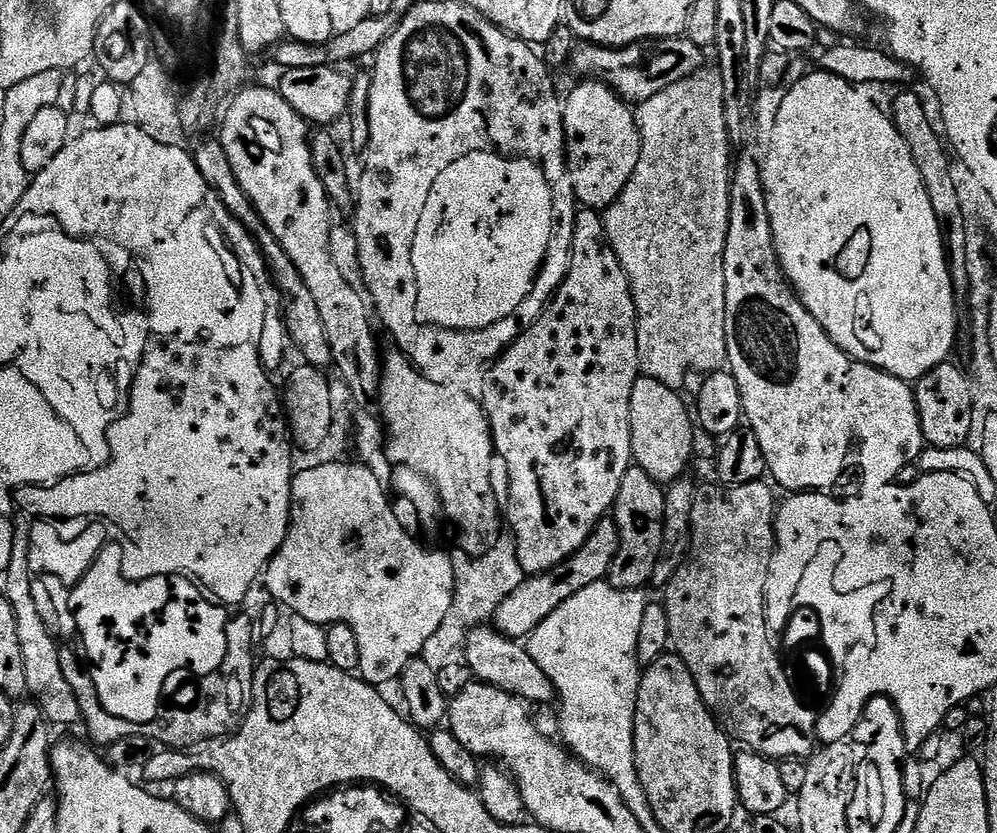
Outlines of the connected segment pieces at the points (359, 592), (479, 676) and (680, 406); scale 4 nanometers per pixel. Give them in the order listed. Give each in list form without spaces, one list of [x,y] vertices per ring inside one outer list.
[[[330,467],[330,468],[320,468],[314,472],[305,472],[304,476],[300,476],[298,481],[296,482],[295,489],[295,511],[292,514],[291,519],[288,522],[288,533],[286,534],[286,538],[284,539],[284,545],[282,545],[276,553],[278,554],[278,559],[276,559],[274,565],[272,565],[272,572],[264,577],[264,584],[266,587],[267,593],[271,596],[273,601],[281,600],[282,603],[285,604],[286,607],[289,608],[289,613],[296,613],[301,615],[302,618],[309,619],[310,622],[318,623],[323,626],[331,626],[333,624],[349,624],[350,627],[353,628],[354,634],[357,635],[358,640],[358,650],[360,651],[360,667],[358,669],[359,675],[363,680],[366,681],[367,684],[371,684],[373,686],[385,686],[384,684],[388,684],[391,682],[399,681],[400,675],[403,674],[404,668],[406,667],[411,660],[417,659],[421,655],[423,647],[426,645],[426,642],[429,641],[431,637],[433,637],[434,632],[439,630],[439,627],[442,626],[444,620],[449,619],[451,610],[452,610],[452,599],[455,596],[455,572],[454,566],[452,565],[452,557],[449,555],[447,551],[444,552],[427,552],[426,549],[423,548],[422,545],[419,544],[418,541],[415,540],[413,533],[406,529],[403,529],[402,526],[398,524],[398,519],[394,516],[393,510],[393,501],[388,498],[387,494],[384,493],[384,488],[382,485],[381,477],[378,477],[371,471],[369,468],[355,468],[355,467]]]
[[[473,627],[467,633],[463,650],[467,667],[472,669],[477,681],[500,688],[503,692],[511,692],[529,705],[548,704],[551,700],[553,703],[557,699],[556,687],[546,674],[542,674],[542,666],[538,666],[538,662],[530,658],[527,647],[511,636],[504,636],[495,627]]]
[[[641,375],[634,382],[634,390],[630,394],[630,426],[632,427],[632,459],[635,467],[646,470],[650,478],[654,478],[657,484],[667,486],[673,480],[685,475],[689,471],[688,463],[692,460],[692,426],[694,428],[694,416],[684,405],[681,393],[675,388],[666,386],[654,378]]]

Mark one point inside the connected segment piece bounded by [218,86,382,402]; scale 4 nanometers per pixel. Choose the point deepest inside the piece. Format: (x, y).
(268, 143)

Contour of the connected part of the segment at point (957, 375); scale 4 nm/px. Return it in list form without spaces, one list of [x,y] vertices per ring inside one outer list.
[[[952,362],[939,364],[930,370],[922,379],[915,381],[916,409],[920,415],[920,425],[925,441],[933,448],[959,448],[969,443],[968,435],[972,432],[972,388],[969,377],[960,368],[955,368]]]

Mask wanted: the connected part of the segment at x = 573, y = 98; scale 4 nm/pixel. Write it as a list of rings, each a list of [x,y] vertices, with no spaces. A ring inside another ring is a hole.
[[[581,79],[580,85],[563,101],[564,105],[564,151],[568,166],[568,178],[577,201],[585,208],[603,210],[610,207],[622,194],[626,182],[634,174],[640,157],[640,135],[636,125],[633,105],[597,79]]]

